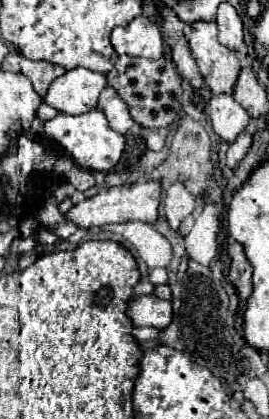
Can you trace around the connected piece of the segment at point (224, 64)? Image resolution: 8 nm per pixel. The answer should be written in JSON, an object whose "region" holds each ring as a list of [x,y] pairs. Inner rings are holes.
{"region":[[[194,23],[188,35],[188,47],[196,65],[214,95],[232,95],[236,75],[240,75],[240,61],[234,51],[218,43],[216,23]]]}

